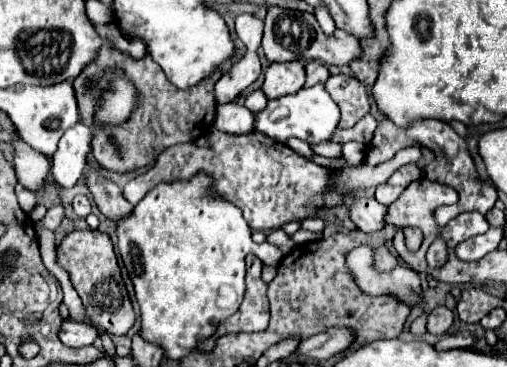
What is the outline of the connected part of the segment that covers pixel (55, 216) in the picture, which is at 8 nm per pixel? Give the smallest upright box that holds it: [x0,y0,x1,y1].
[40,204,64,230]

